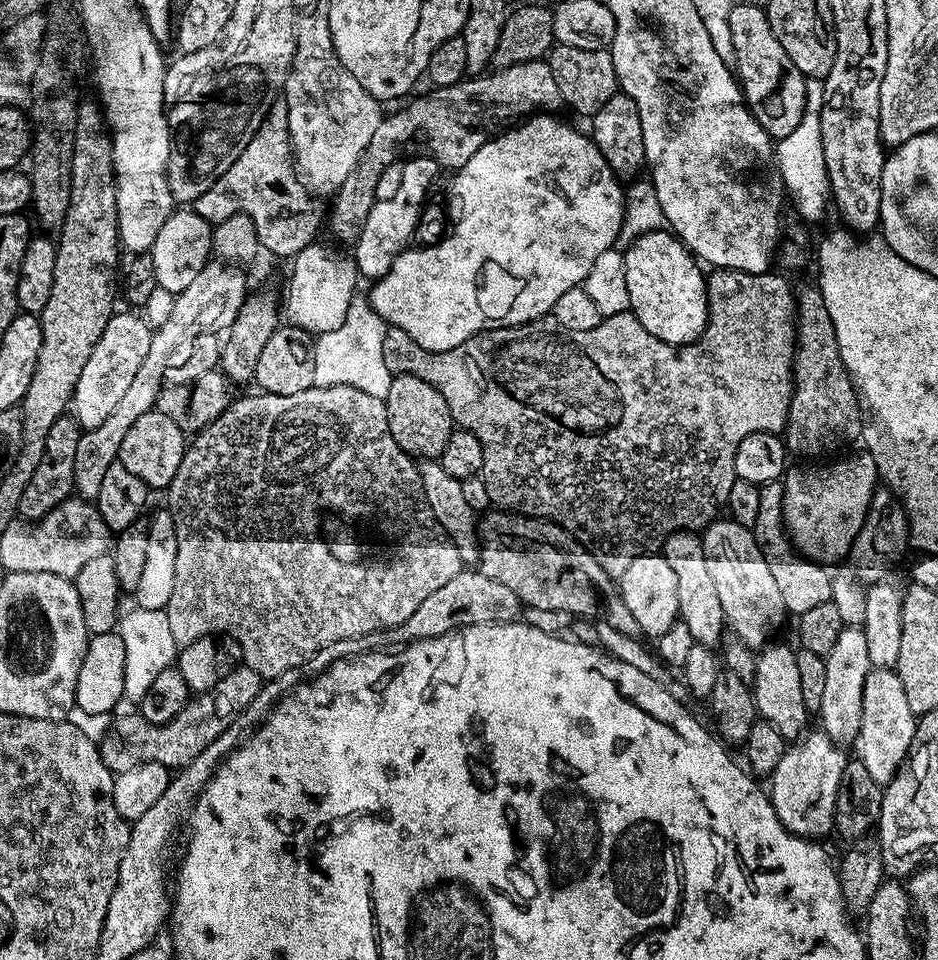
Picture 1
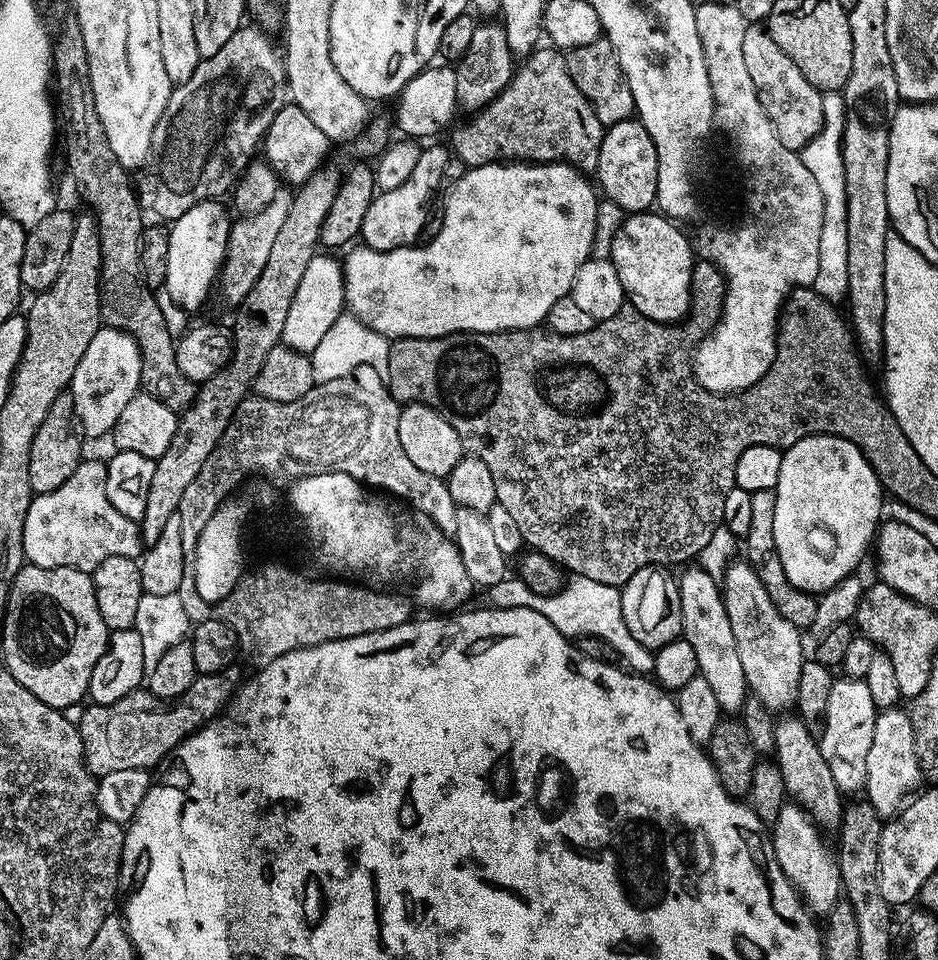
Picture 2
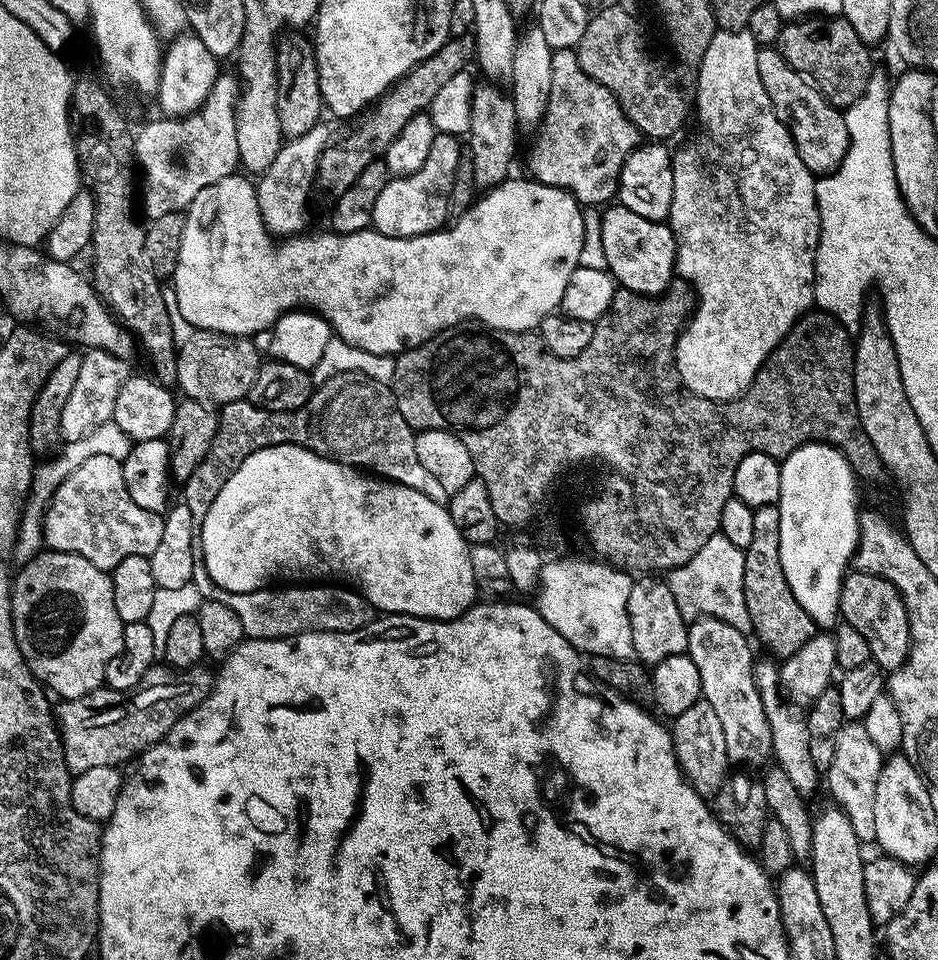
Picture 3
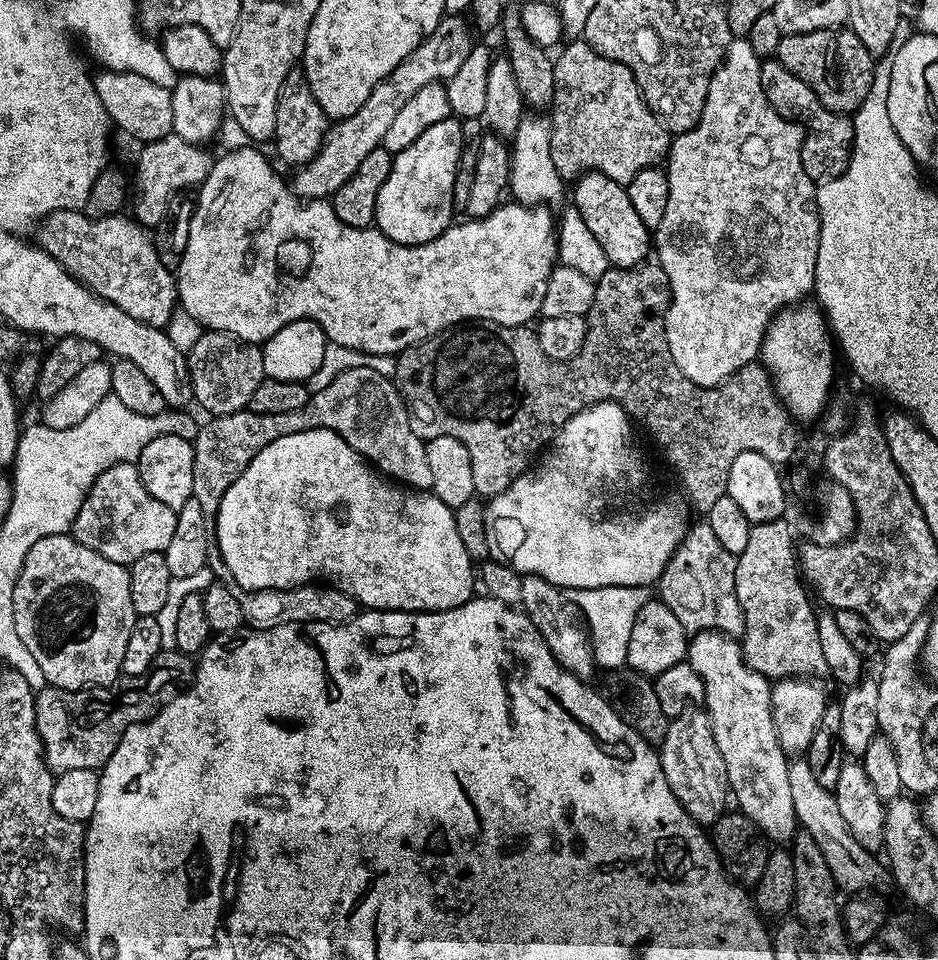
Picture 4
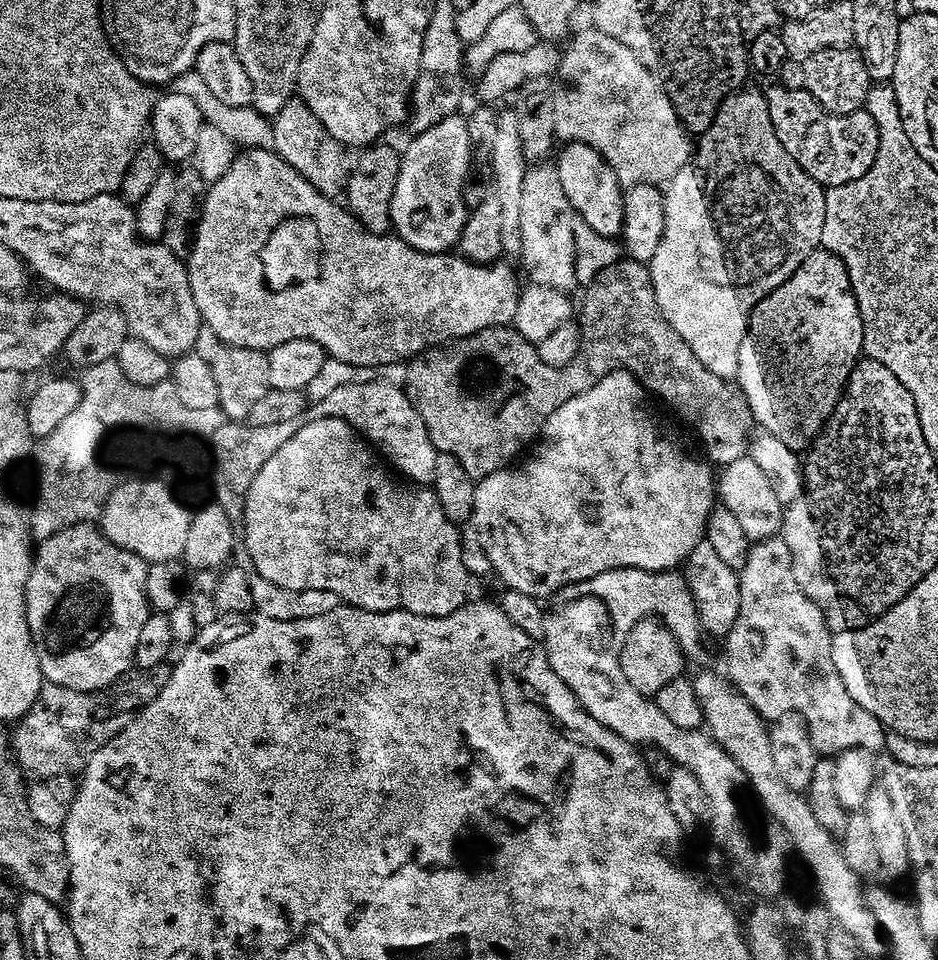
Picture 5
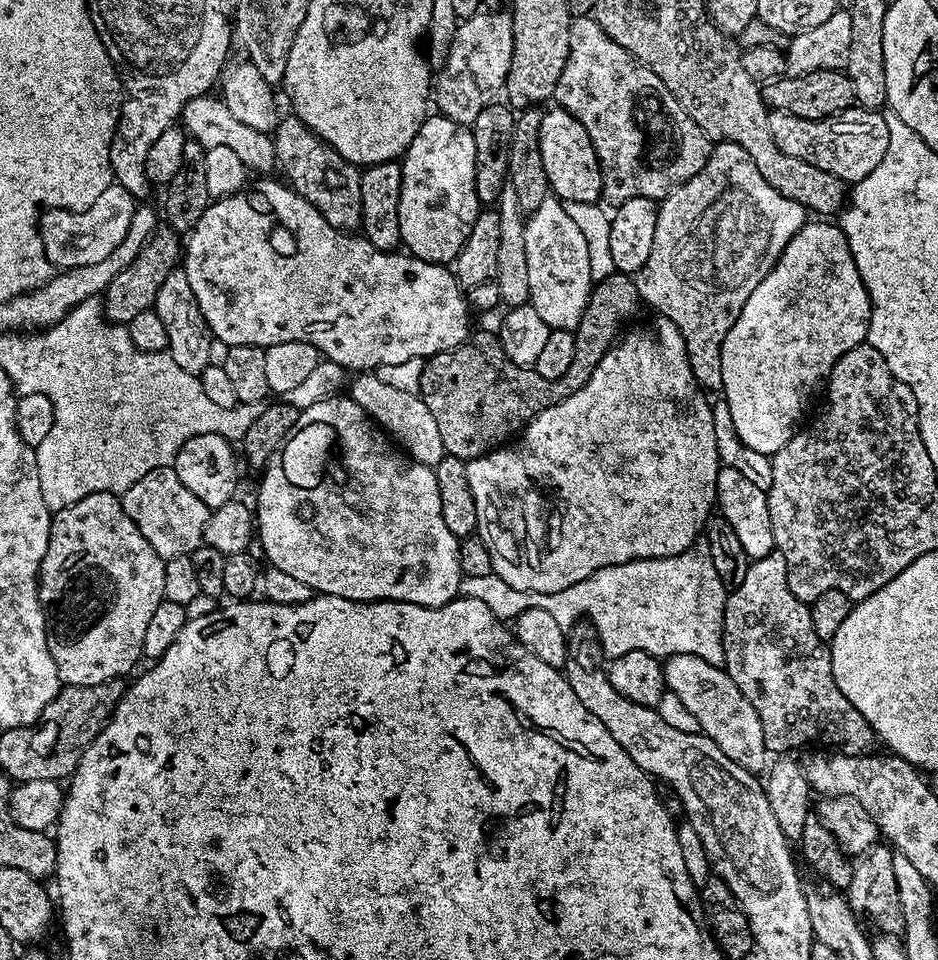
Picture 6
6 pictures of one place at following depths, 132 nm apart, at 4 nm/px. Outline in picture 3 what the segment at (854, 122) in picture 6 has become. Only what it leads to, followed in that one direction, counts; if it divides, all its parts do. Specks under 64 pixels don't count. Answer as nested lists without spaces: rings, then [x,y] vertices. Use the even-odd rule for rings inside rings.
[[[775,47],[760,48],[758,78],[762,78],[762,86],[770,98],[776,116],[790,130],[792,141],[798,150],[798,158],[802,158],[804,165],[813,174],[835,173],[848,149],[845,113],[831,104],[799,72],[793,70]]]

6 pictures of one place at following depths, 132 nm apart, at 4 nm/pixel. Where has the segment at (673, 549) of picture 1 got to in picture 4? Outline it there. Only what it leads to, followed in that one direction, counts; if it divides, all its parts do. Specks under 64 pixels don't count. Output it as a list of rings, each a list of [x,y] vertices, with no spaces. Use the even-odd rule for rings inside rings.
[[[700,632],[691,637],[686,662],[698,670],[698,678],[704,680],[704,708],[712,724],[714,740],[719,753],[726,762],[728,787],[735,807],[744,813],[750,822],[754,822],[769,841],[784,840],[791,842],[796,836],[798,825],[794,814],[794,797],[790,794],[790,774],[788,773],[789,757],[776,741],[774,718],[770,698],[772,684],[768,677],[758,674],[744,660],[743,647],[733,637],[721,632]]]

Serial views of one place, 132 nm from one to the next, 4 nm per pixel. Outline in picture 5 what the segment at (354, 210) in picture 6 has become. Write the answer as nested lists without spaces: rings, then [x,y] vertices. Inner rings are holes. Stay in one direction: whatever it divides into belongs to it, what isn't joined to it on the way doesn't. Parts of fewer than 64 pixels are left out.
[[[293,98],[270,121],[274,136],[272,151],[277,152],[287,164],[294,166],[294,170],[298,170],[298,174],[302,174],[302,178],[309,180],[324,196],[339,197],[348,184],[350,156],[344,145],[328,133],[318,118],[314,118],[314,110],[310,110],[304,100]]]

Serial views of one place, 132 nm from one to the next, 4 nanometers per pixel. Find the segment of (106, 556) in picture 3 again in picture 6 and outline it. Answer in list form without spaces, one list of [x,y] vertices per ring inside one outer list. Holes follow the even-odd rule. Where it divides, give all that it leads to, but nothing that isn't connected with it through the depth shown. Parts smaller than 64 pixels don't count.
[[[175,467],[159,468],[146,478],[138,478],[122,494],[124,512],[138,526],[142,538],[154,546],[154,550],[163,560],[172,560],[176,556],[191,556],[192,552],[204,544],[204,531],[210,509],[202,498],[198,498],[178,478]]]

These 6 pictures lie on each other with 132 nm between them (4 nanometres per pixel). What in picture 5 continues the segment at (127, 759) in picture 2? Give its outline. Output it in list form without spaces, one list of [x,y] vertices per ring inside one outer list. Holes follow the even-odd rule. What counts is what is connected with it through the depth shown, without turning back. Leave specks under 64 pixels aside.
[[[161,666],[158,668],[142,668],[125,675],[123,679],[110,688],[99,688],[96,692],[83,692],[82,690],[70,690],[66,686],[45,683],[41,688],[34,706],[25,716],[15,721],[10,732],[10,747],[13,756],[16,757],[16,765],[20,767],[25,777],[45,780],[55,776],[72,776],[79,773],[101,746],[110,742],[136,715],[140,709],[146,707],[154,697],[162,690],[162,686],[168,681],[169,669]]]

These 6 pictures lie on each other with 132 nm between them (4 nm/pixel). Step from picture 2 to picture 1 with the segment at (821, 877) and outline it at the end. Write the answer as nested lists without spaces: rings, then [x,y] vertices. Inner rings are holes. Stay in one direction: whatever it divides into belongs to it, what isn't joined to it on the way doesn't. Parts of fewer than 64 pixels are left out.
[[[812,730],[782,754],[782,762],[778,762],[770,777],[770,799],[782,826],[786,826],[788,832],[819,841],[820,836],[833,831],[838,782],[850,759],[849,753],[844,752],[847,751],[824,731]]]

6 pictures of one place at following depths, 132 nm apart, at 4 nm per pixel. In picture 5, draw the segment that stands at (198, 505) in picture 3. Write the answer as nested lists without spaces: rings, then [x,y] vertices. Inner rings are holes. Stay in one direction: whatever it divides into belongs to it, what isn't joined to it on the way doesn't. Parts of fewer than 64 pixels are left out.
[[[377,378],[370,382],[354,382],[350,386],[338,386],[326,398],[309,403],[308,420],[338,418],[351,426],[393,469],[397,468],[413,485],[431,485],[434,478],[436,447],[426,434],[426,422],[414,410],[410,398],[400,384]],[[290,418],[287,422],[277,422],[271,426],[250,426],[247,422],[225,422],[210,437],[210,480],[214,502],[226,510],[234,522],[243,521],[246,494],[250,494],[250,485],[262,465],[276,453],[294,434],[298,434],[301,418]],[[380,452],[381,453],[380,453]],[[388,460],[389,461],[388,461]],[[392,464],[393,465],[392,465]],[[412,479],[412,480],[411,480]]]

